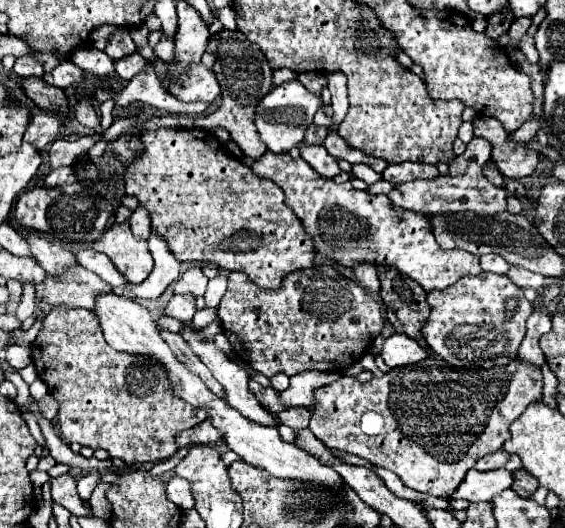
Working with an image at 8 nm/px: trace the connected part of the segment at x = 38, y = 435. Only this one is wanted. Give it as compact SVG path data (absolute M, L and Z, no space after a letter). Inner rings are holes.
M27 407L20 408L20 411L26 411L22 415L23 419L27 423L27 426L29 427L31 435L33 435L37 443L46 450L46 442L42 435L37 417Z

